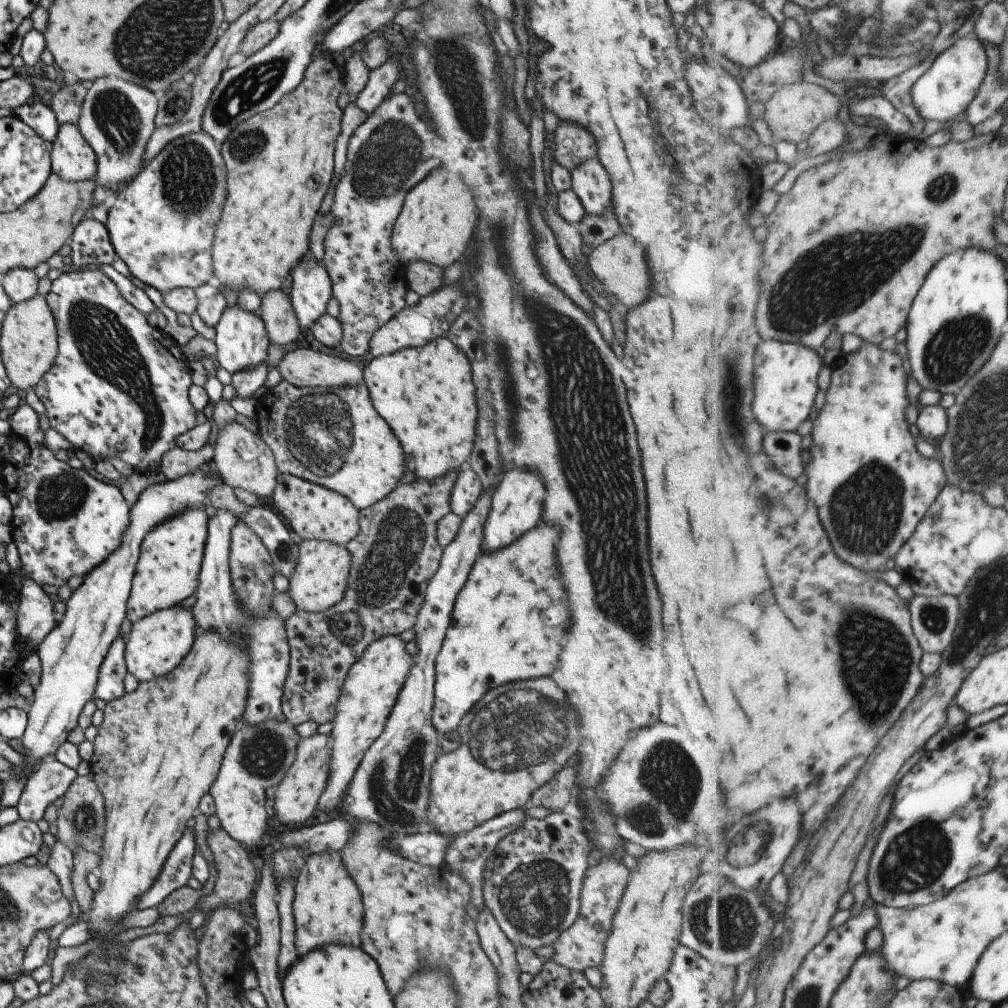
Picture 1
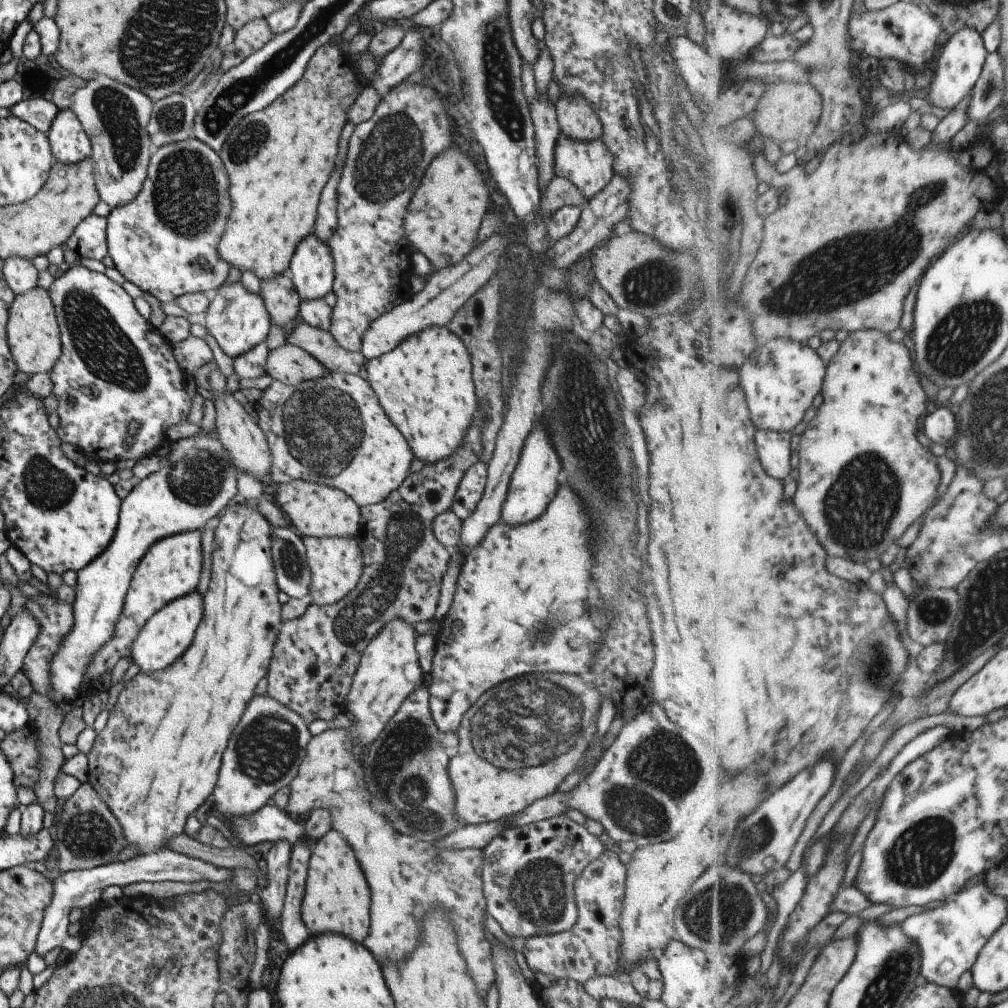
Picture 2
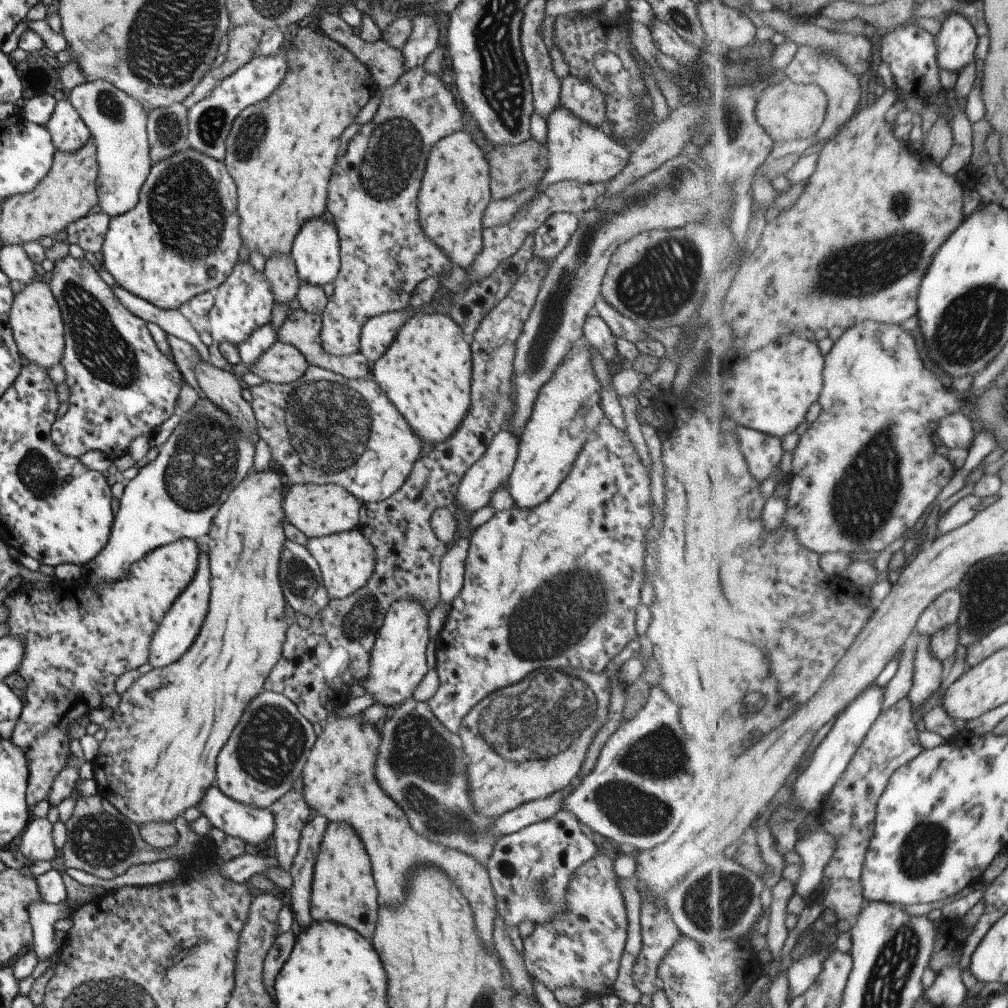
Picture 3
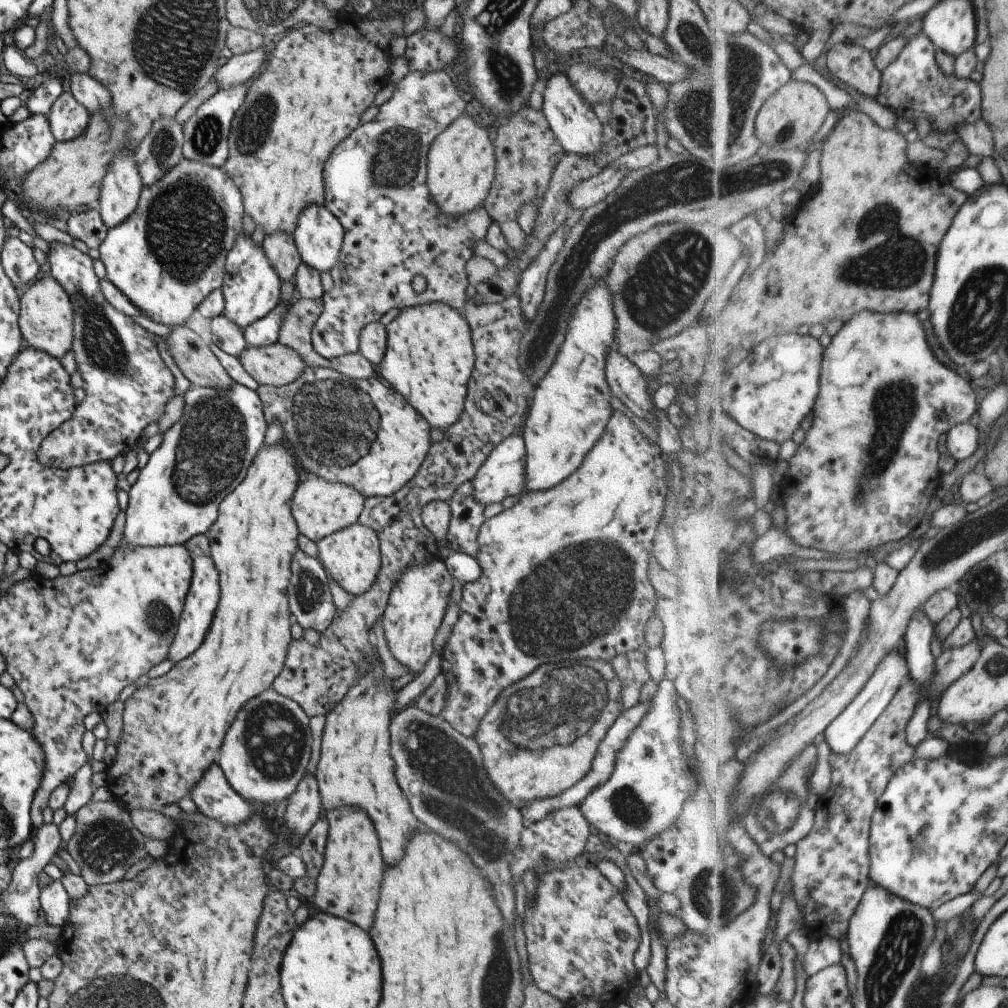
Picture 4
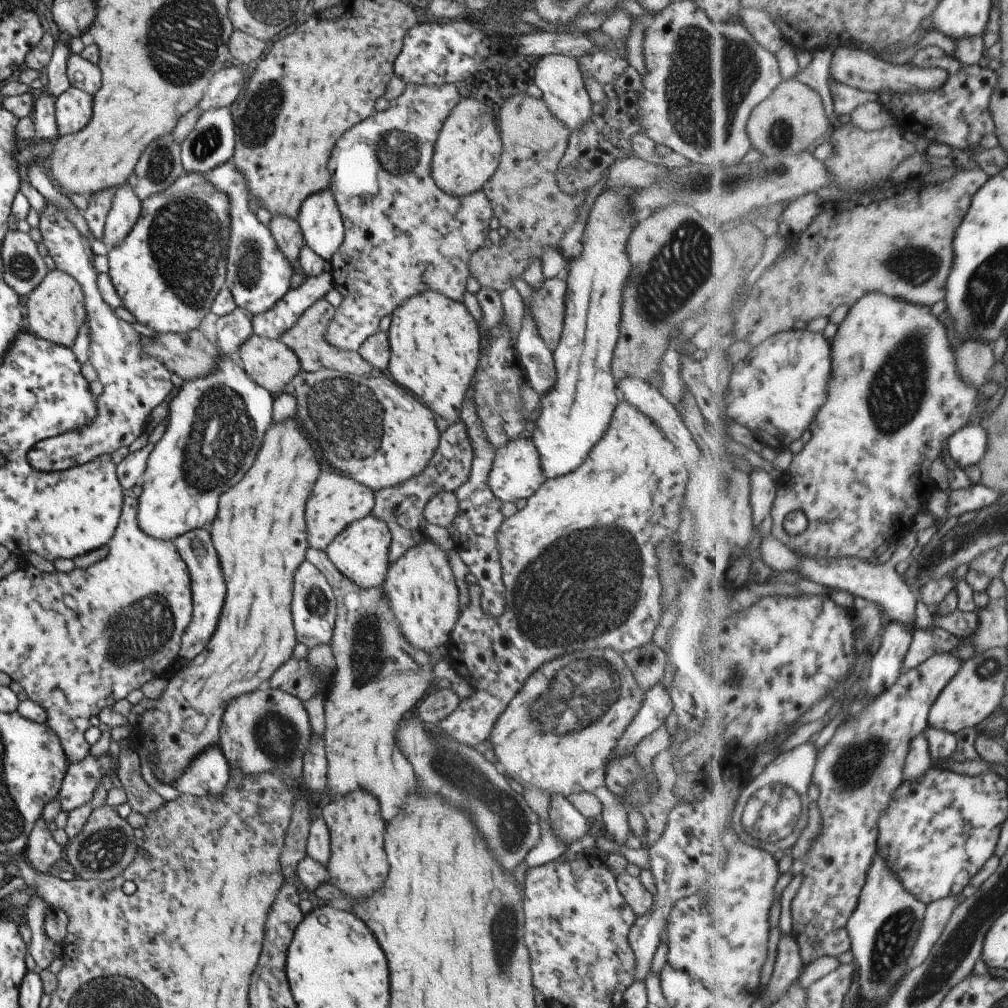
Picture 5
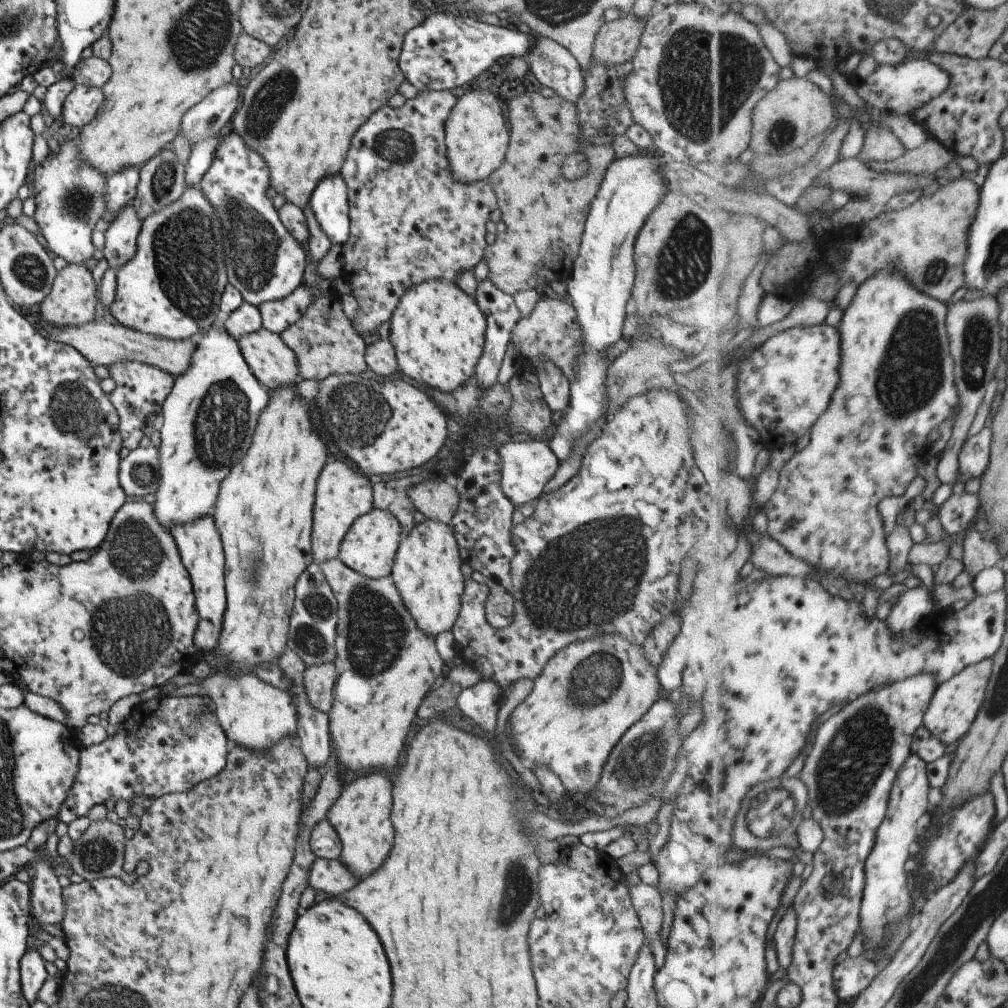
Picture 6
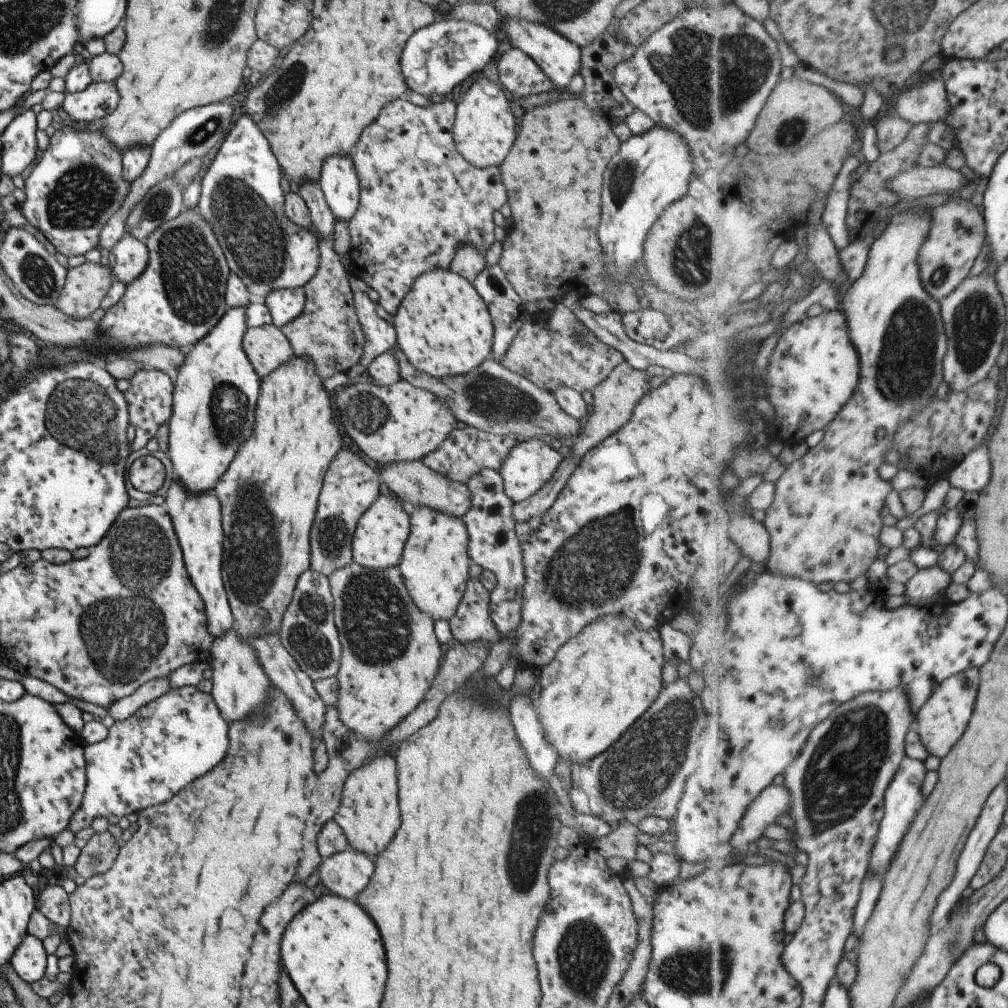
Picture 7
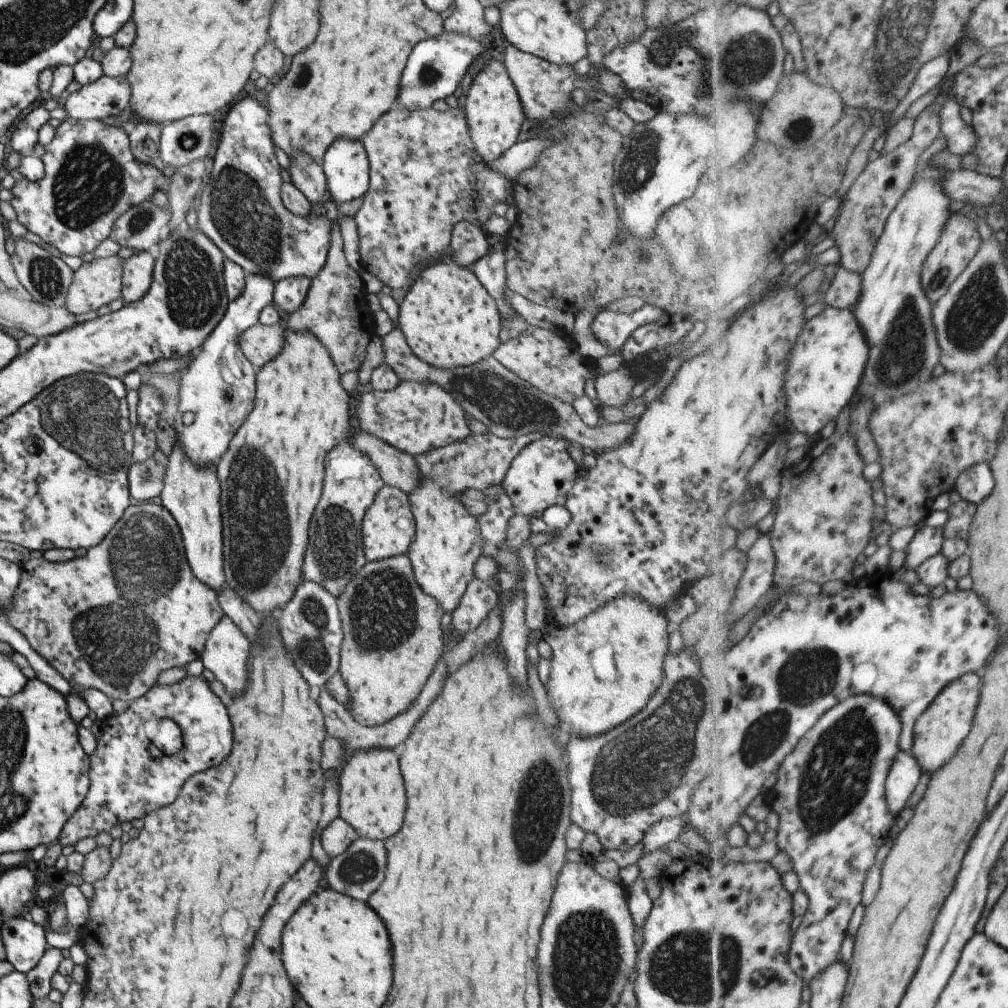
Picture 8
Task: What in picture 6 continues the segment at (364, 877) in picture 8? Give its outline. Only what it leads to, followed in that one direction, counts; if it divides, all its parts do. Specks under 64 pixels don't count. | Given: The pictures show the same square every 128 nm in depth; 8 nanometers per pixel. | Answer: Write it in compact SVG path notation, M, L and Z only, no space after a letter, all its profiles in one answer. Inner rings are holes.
M316 857L310 870L309 886L316 893L324 892L335 897L343 897L358 883L352 870L348 870L348 866L344 866L339 859L326 860Z

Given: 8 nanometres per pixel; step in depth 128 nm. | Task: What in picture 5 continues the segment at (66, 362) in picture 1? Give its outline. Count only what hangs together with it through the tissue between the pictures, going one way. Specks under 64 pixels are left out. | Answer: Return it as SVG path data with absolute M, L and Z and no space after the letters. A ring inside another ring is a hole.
M47 202L47 208L40 215L40 233L43 243L48 249L48 255L52 257L56 269L68 274L81 287L85 301L85 322L90 329L90 350L88 362L97 373L97 380L102 383L104 392L95 400L97 405L96 417L84 427L78 430L61 433L54 437L39 441L27 455L30 466L36 471L64 471L90 463L103 455L110 455L119 448L129 447L147 428L147 420L152 411L168 400L172 392L173 384L170 371L154 355L147 354L143 349L142 335L138 334L131 324L118 318L112 309L102 298L97 290L97 279L99 274L94 268L95 255L91 250L91 241L82 238L80 232L66 219L62 212Z

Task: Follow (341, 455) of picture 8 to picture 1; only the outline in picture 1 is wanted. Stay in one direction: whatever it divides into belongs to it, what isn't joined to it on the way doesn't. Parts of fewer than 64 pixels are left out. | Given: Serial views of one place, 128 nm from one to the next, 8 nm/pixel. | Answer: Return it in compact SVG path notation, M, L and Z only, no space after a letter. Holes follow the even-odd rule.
M277 474L276 489L270 498L269 505L276 507L275 513L280 513L288 521L290 528L300 536L302 541L329 541L346 547L348 542L351 542L359 532L359 511L344 496L293 475Z

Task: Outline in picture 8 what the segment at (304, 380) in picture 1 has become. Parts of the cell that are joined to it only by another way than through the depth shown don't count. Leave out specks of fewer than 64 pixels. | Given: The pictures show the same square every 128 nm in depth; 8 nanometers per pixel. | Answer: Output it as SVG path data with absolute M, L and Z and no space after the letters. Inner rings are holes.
M258 322L240 334L238 346L248 362L258 370L282 352L284 329L280 323L264 325Z

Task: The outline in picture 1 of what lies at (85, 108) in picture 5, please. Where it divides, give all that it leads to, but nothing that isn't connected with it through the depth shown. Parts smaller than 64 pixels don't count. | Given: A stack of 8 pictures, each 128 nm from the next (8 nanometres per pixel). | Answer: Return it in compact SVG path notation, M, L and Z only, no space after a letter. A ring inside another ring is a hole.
M77 124L60 125L56 141L49 146L51 170L62 181L95 182L96 156L79 132Z

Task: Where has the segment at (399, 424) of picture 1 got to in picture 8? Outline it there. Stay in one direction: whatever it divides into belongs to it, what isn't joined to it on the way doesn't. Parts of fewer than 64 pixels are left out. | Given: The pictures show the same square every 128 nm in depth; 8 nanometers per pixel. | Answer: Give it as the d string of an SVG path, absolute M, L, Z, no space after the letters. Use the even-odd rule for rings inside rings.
M452 259L439 261L418 273L404 300L399 303L398 324L410 350L434 368L457 369L460 366L474 365L490 357L501 343L501 316L494 298L480 284L472 269L458 266Z

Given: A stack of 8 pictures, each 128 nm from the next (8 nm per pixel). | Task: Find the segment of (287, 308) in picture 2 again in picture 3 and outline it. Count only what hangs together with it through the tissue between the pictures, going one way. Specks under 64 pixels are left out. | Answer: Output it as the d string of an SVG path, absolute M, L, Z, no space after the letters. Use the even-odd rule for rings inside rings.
M274 254L265 262L263 271L272 296L278 304L290 304L297 296L300 278L291 254Z

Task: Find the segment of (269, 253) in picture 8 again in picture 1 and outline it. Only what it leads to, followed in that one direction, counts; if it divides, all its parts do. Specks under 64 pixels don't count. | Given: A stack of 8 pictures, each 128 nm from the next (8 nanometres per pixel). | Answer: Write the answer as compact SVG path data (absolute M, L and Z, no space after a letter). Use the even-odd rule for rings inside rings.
M238 304L227 307L218 322L216 329L217 360L221 368L231 375L236 372L258 367L268 359L269 342L265 325L255 312L247 312L239 308Z

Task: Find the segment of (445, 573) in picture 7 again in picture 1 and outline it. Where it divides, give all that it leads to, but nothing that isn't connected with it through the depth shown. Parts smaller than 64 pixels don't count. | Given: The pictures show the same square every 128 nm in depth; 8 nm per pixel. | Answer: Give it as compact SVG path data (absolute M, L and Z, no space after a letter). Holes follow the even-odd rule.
M389 635L375 641L361 655L361 658L350 668L346 676L344 685L335 705L335 716L332 720L332 732L329 734L329 748L331 749L331 764L329 776L324 792L320 796L317 807L324 812L330 812L338 809L342 802L346 787L352 781L363 755L368 748L376 741L376 738L382 734L385 723L390 717L392 708L395 706L400 690L404 685L405 679L411 668L411 656L406 653L405 644L398 635Z

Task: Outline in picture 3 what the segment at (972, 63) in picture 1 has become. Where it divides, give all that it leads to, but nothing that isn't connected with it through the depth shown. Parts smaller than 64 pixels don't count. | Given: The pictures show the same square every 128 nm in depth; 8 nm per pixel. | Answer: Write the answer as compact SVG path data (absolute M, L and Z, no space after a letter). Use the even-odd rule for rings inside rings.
M952 14L941 23L937 35L941 66L962 74L972 62L978 61L976 52L981 38L972 21L962 14Z

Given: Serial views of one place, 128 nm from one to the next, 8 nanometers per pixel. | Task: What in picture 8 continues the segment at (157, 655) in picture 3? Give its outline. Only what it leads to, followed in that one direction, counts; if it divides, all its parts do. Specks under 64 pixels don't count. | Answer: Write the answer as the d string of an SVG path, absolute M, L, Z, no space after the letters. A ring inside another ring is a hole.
M176 440L168 456L163 482L164 487L159 494L161 505L172 514L181 530L192 574L218 595L218 592L224 590L226 576L223 558L222 490L216 474L216 465L212 468L196 466L194 462L190 462L180 442Z

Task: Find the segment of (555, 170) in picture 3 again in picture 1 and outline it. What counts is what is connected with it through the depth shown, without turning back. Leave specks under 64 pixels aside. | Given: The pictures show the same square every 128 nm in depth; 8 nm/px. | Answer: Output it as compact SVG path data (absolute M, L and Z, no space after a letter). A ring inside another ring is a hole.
M598 158L588 160L571 172L571 190L578 196L585 214L600 217L611 206L611 182Z

